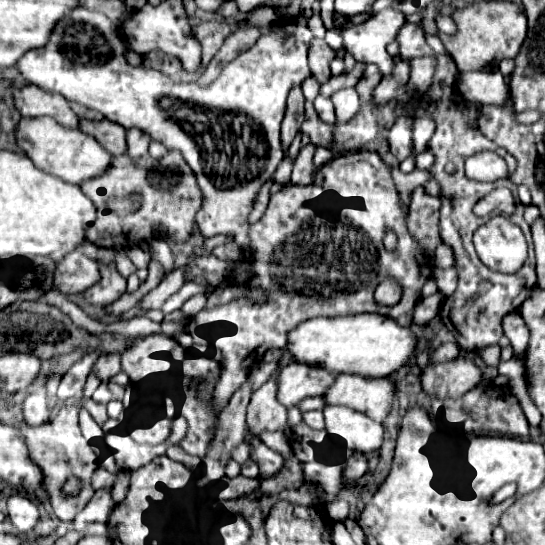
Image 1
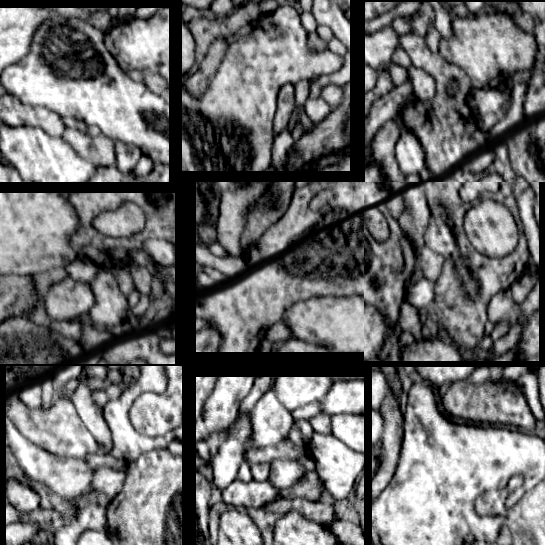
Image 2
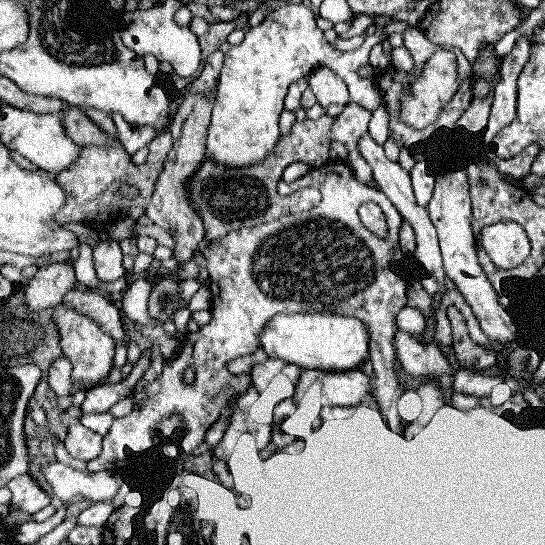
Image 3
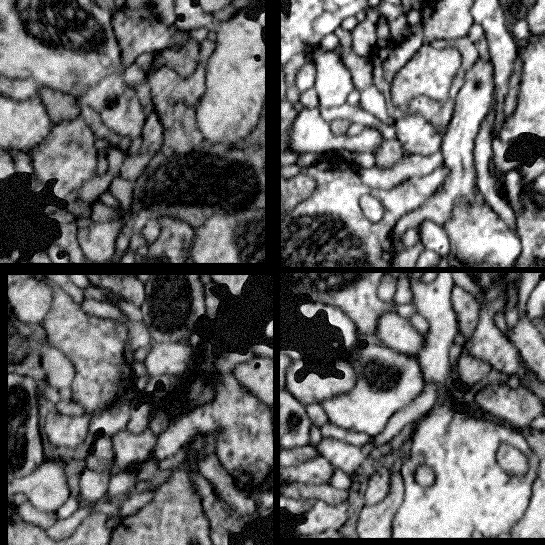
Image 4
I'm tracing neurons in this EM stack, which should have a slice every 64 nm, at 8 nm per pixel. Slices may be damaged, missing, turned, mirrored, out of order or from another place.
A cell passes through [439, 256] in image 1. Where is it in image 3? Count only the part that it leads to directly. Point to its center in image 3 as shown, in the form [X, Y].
[449, 211]

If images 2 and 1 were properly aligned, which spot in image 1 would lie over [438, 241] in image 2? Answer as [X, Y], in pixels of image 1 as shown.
[450, 256]

